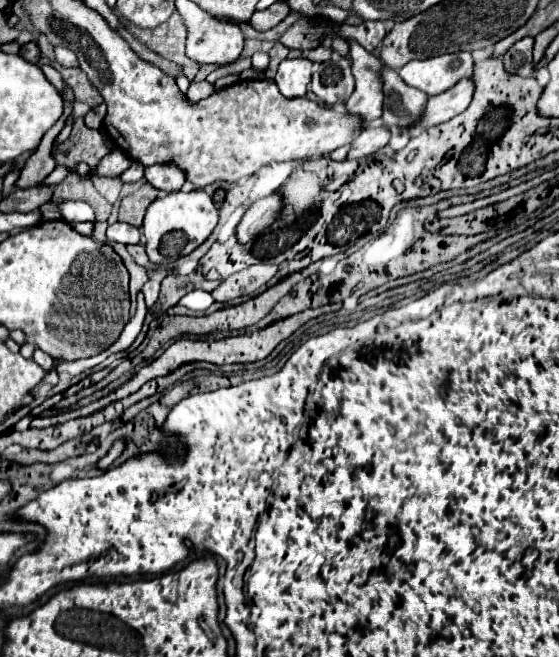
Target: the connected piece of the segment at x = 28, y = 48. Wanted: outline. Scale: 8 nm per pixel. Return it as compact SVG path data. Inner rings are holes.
M28 42L28 44L24 44L24 46L20 48L20 56L22 56L24 60L28 60L28 62L36 62L38 56L40 56L40 50L38 50L38 46L36 46L34 42Z

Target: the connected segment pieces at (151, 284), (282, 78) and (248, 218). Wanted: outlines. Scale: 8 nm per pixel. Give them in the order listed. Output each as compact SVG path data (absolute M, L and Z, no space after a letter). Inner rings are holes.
M148 280L148 282L144 284L142 294L144 294L144 298L146 298L146 306L148 306L148 308L152 308L154 302L158 300L158 292L160 292L160 282L156 282L156 280Z
M286 58L280 62L274 82L284 96L294 98L306 94L310 76L312 76L312 62L308 58L294 58L294 60Z
M270 194L258 202L254 202L248 212L242 216L240 224L236 226L238 242L248 242L258 236L266 226L270 226L282 208L282 200L278 194Z

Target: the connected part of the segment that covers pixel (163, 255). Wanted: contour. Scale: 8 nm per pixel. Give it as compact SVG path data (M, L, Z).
M204 190L192 192L170 192L162 198L156 198L148 210L142 224L146 236L146 252L154 264L170 264L192 250L196 250L216 228L218 224L218 206L212 196Z

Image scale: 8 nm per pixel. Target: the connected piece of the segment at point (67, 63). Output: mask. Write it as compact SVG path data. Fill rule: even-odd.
M58 46L54 48L55 59L64 67L78 67L79 63L76 60L76 54L72 50Z

